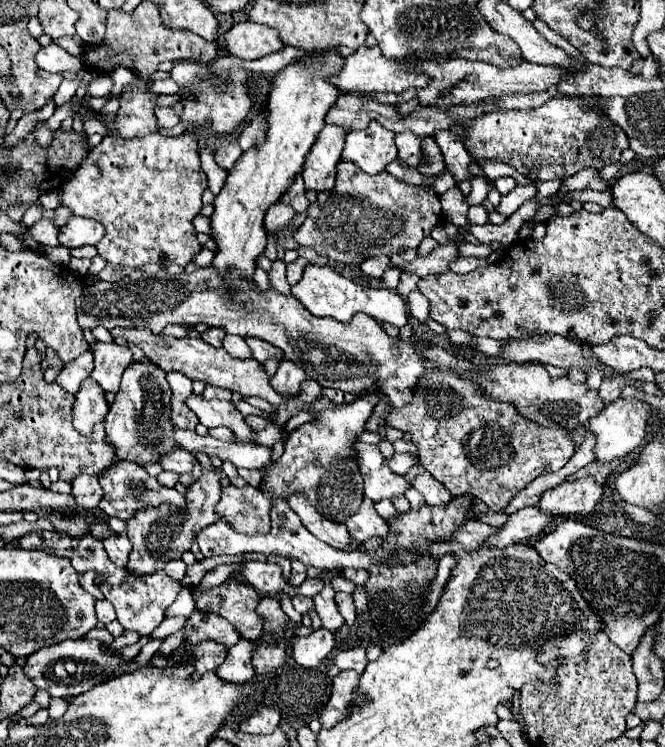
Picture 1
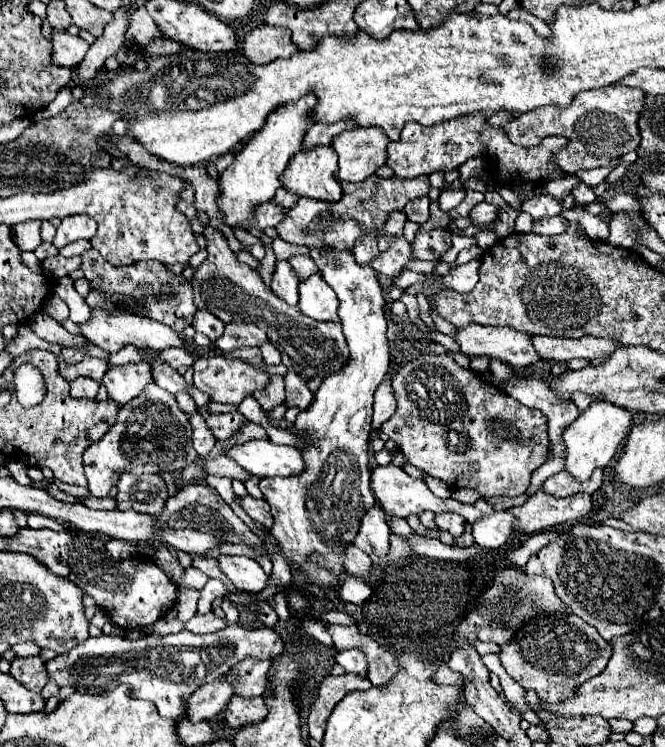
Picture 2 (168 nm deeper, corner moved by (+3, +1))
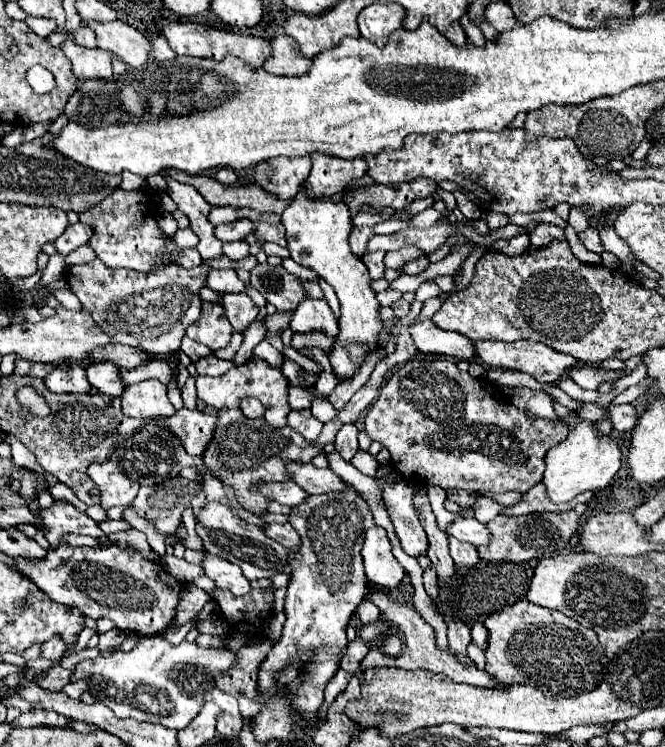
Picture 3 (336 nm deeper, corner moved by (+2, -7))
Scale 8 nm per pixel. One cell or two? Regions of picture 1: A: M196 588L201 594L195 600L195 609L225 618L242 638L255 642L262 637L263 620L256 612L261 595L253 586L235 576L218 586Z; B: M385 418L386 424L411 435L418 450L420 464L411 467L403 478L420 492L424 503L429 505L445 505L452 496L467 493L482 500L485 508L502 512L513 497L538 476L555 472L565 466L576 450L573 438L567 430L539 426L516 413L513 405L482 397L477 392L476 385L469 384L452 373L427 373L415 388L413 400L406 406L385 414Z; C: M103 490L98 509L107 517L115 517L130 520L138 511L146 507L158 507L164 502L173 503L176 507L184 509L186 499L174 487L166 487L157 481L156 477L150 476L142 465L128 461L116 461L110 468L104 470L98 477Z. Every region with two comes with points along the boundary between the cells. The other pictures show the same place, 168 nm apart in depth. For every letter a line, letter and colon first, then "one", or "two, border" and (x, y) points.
A: one
B: two, border (420, 462), (436, 479), (452, 495)
C: one

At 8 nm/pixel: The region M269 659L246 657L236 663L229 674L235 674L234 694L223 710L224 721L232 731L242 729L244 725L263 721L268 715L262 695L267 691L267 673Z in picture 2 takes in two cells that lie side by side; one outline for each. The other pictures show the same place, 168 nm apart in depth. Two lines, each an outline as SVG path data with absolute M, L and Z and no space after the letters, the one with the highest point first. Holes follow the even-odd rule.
M246 657L236 663L229 674L235 674L233 691L236 695L245 698L262 696L267 691L267 673L270 665L269 659L253 659Z
M233 694L228 704L225 705L223 713L223 720L228 729L231 730L231 727L234 727L232 731L237 731L244 725L263 721L268 715L268 709L262 696L245 698Z

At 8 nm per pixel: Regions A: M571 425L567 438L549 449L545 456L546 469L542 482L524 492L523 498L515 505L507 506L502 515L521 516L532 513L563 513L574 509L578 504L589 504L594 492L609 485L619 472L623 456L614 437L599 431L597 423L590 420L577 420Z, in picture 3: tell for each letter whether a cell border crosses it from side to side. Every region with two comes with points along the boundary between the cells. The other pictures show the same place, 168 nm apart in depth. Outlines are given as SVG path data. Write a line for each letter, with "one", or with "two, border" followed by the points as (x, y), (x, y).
A: two, border (541, 483), (545, 486), (548, 497), (557, 502), (570, 500), (585, 490), (594, 491)

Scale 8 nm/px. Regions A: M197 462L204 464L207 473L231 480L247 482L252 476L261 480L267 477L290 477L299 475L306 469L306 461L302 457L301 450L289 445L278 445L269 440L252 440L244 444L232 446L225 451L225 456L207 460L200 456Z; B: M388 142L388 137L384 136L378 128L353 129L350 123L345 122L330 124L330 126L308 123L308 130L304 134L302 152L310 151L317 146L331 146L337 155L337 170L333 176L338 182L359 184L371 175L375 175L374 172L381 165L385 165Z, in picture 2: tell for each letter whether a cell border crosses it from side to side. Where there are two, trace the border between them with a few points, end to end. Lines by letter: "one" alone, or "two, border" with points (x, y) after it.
A: two, border (225, 456), (231, 457), (252, 475)
B: two, border (350, 126), (348, 129), (339, 131), (330, 140), (331, 145)

